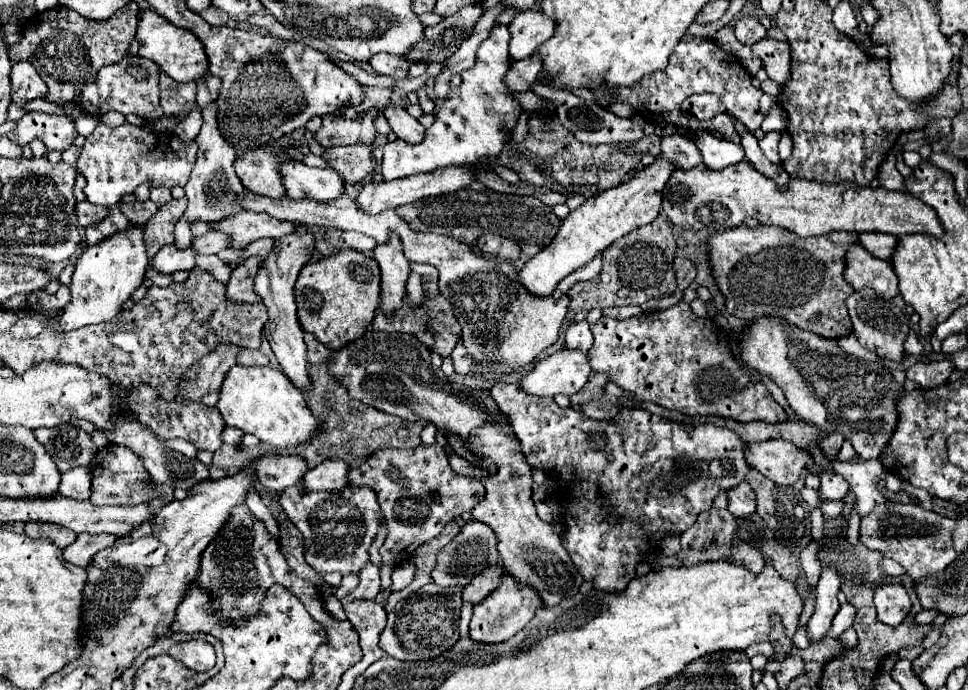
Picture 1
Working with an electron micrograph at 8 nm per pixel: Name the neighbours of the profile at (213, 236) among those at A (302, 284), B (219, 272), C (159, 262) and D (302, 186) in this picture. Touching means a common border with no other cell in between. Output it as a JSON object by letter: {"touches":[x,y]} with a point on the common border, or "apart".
{"A":"apart","B":{"touches":[207,254]},"C":{"touches":[194,248]},"D":"apart"}

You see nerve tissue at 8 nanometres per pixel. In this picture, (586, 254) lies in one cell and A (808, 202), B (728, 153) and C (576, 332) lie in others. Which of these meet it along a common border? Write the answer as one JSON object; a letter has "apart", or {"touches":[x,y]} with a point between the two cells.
{"A":{"touches":[662,192]},"B":"apart","C":"apart"}

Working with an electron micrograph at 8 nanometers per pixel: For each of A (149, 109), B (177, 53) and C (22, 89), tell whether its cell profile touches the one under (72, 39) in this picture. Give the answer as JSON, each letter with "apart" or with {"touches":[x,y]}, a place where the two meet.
{"A":{"touches":[94,78]},"B":{"touches":[136,24]},"C":{"touches":[37,72]}}

